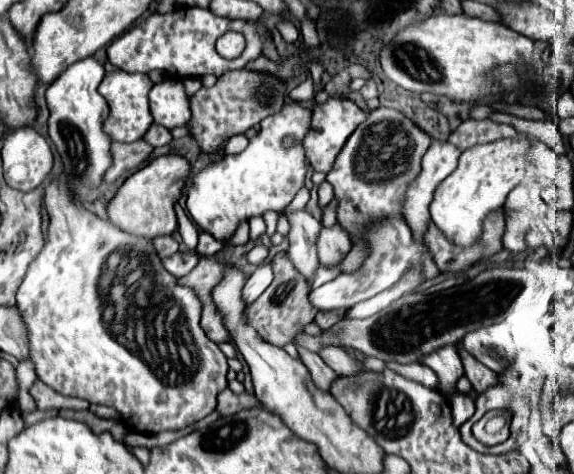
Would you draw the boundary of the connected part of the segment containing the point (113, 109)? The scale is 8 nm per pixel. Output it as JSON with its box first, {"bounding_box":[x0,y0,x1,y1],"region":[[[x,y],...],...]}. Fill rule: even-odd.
{"bounding_box":[99,70,153,142],"region":[[[121,70],[105,74],[105,78],[99,84],[99,94],[109,104],[109,116],[103,122],[103,130],[105,130],[105,134],[109,134],[109,138],[113,142],[135,142],[135,140],[143,138],[145,130],[149,130],[149,126],[153,124],[153,118],[149,112],[149,102],[147,102],[147,94],[149,94],[151,86],[153,86],[153,82],[149,80],[147,74],[127,74]]]}

